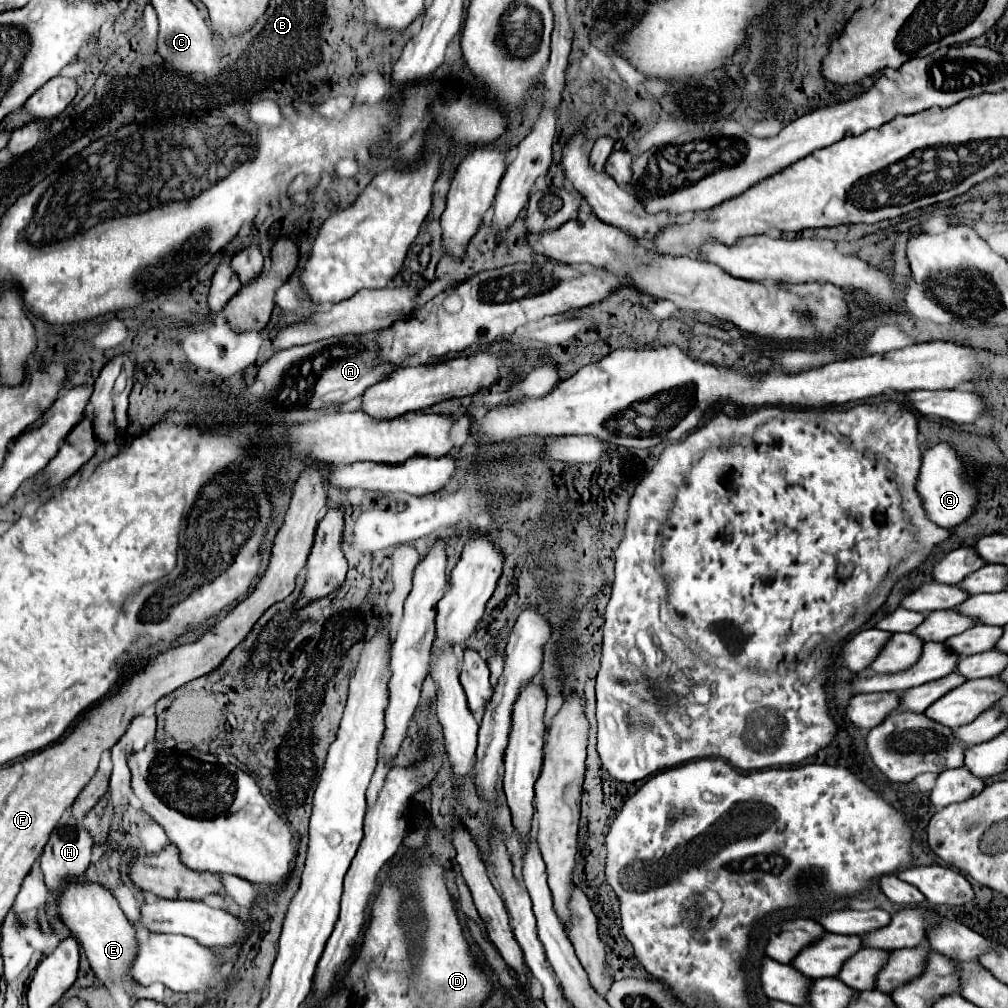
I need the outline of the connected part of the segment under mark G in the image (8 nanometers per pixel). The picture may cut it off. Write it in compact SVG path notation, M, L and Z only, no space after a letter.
M939 443L923 451L923 461L921 461L921 471L915 483L915 491L919 493L923 501L923 509L927 517L945 529L963 523L971 515L971 507L975 507L977 503L975 485L967 481L959 455L947 443Z

